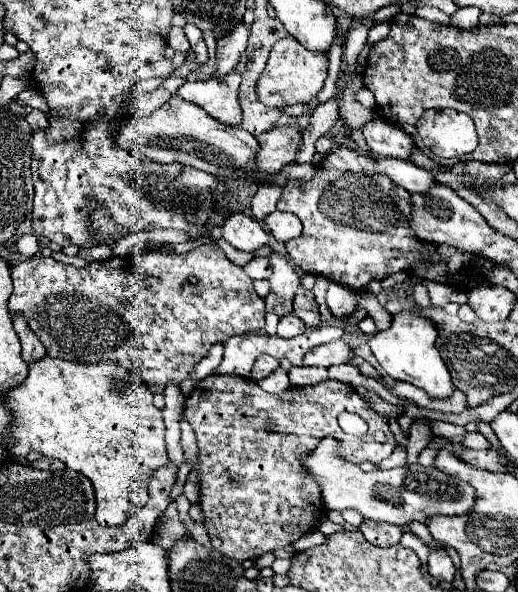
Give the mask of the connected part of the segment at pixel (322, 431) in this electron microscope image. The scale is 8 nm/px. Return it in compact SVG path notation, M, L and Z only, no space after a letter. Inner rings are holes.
M209 375L209 377L205 377L203 381L199 381L197 387L195 387L195 389L191 391L191 395L187 397L183 417L185 417L185 421L189 421L189 425L193 427L195 437L197 437L197 447L199 447L197 471L199 471L199 489L201 489L201 493L199 493L199 507L201 507L203 513L205 513L203 525L205 525L209 537L211 537L213 547L215 547L219 553L225 553L227 557L237 559L237 561L257 559L257 557L261 557L263 553L275 551L277 547L287 547L287 545L295 543L303 533L307 533L307 531L319 521L321 515L327 513L325 507L323 507L323 503L321 503L321 495L319 495L317 483L315 483L315 481L305 473L305 469L301 467L301 459L305 457L305 453L309 453L311 449L315 449L323 437L327 437L327 435L337 437L337 439L341 441L341 453L343 453L343 457L347 457L347 459L353 461L353 463L363 463L363 461L381 463L381 461L387 459L387 457L393 453L393 449L395 449L395 437L393 437L391 429L389 429L387 419L385 419L383 415L379 415L375 409L371 409L371 407L367 405L367 401L365 401L351 385L341 383L341 381L323 381L323 383L307 385L307 387L291 387L291 389L287 389L287 391L281 393L281 395L271 395L271 393L265 393L253 379L245 379L245 377L237 377L237 375ZM343 411L349 411L349 413L357 413L357 415L361 415L361 417L367 417L367 425L369 425L367 435L363 435L363 437L353 437L353 435L343 433L341 427L339 427L339 423L337 423L337 417L339 417ZM269 423L275 425L275 429L273 429L271 433L267 431L267 425L269 425ZM375 433L377 433L377 435L383 435L383 439L377 441L377 439L375 439Z

